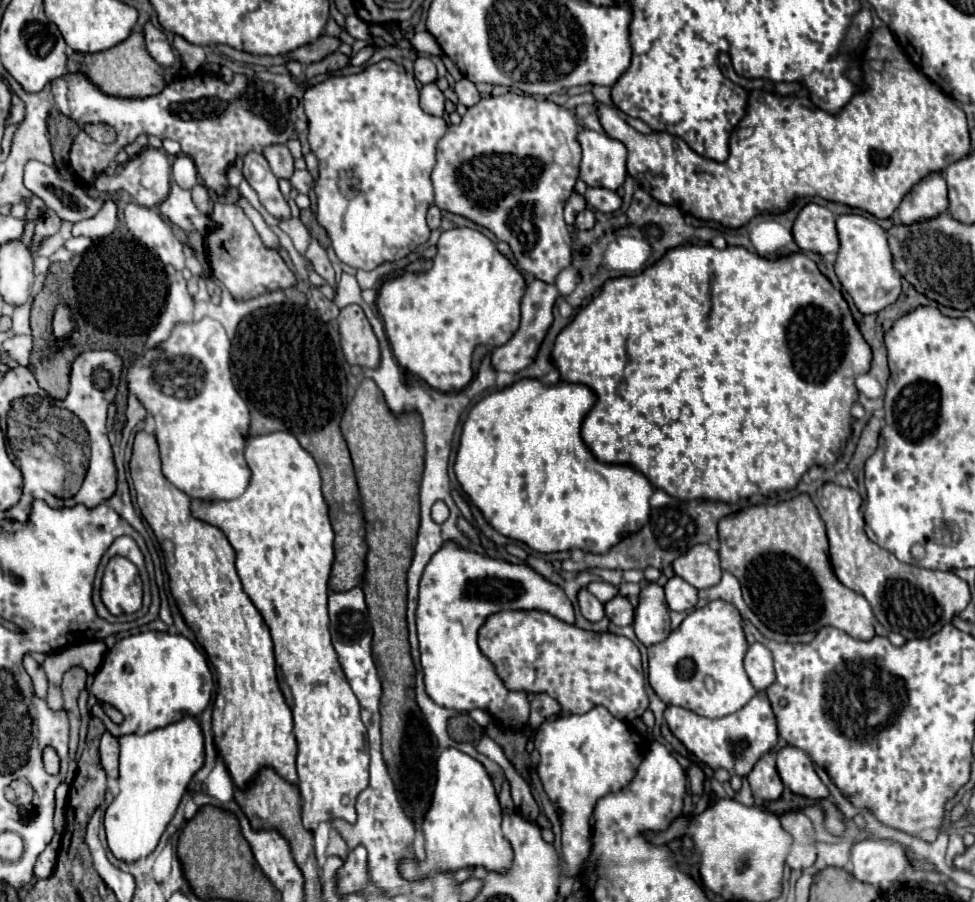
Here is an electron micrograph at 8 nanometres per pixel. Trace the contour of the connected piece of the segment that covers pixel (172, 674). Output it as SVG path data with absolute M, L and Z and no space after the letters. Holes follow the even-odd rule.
M142 632L116 642L104 656L102 666L94 674L92 690L100 706L94 706L92 714L104 720L106 730L114 736L146 734L186 714L200 716L212 698L212 686L206 656L188 638L168 632ZM104 704L122 712L124 722L114 724L104 712Z

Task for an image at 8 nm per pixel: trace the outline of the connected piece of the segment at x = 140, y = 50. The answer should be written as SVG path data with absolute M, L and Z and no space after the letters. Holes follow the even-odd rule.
M132 32L128 40L116 44L116 48L96 52L96 54L82 54L68 50L68 70L70 72L84 72L94 84L98 84L104 92L112 96L154 96L164 90L166 84L174 80L174 74L178 72L178 66L168 66L162 68L148 52L144 46L144 34L142 32ZM108 56L108 60L104 60Z

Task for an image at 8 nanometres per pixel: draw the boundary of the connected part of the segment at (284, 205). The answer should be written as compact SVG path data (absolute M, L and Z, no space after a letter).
M248 152L244 156L244 178L258 192L262 206L278 220L290 220L290 206L278 188L278 178L268 168L268 162L262 154Z

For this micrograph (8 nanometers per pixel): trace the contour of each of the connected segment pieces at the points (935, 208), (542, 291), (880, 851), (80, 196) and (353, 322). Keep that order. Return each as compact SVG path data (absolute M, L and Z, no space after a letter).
M932 172L920 180L898 206L898 216L902 224L912 224L916 220L938 216L948 210L948 186L942 172Z
M532 280L526 288L526 294L522 298L522 322L518 332L512 336L512 340L508 340L504 346L498 346L492 350L492 368L494 370L504 370L510 374L516 374L524 368L528 368L530 364L534 364L536 354L540 350L540 344L552 324L552 308L554 302L558 298L558 288L554 284L546 284L540 280Z
M860 840L852 846L852 874L860 882L892 882L908 868L906 848L890 840Z
M28 162L24 170L24 186L32 196L44 200L46 208L56 212L60 220L78 222L100 210L100 200L92 198L82 186L60 176L58 168L42 162Z
M350 304L340 310L338 324L342 324L342 350L350 364L380 368L378 338L366 320L364 310L358 304Z

